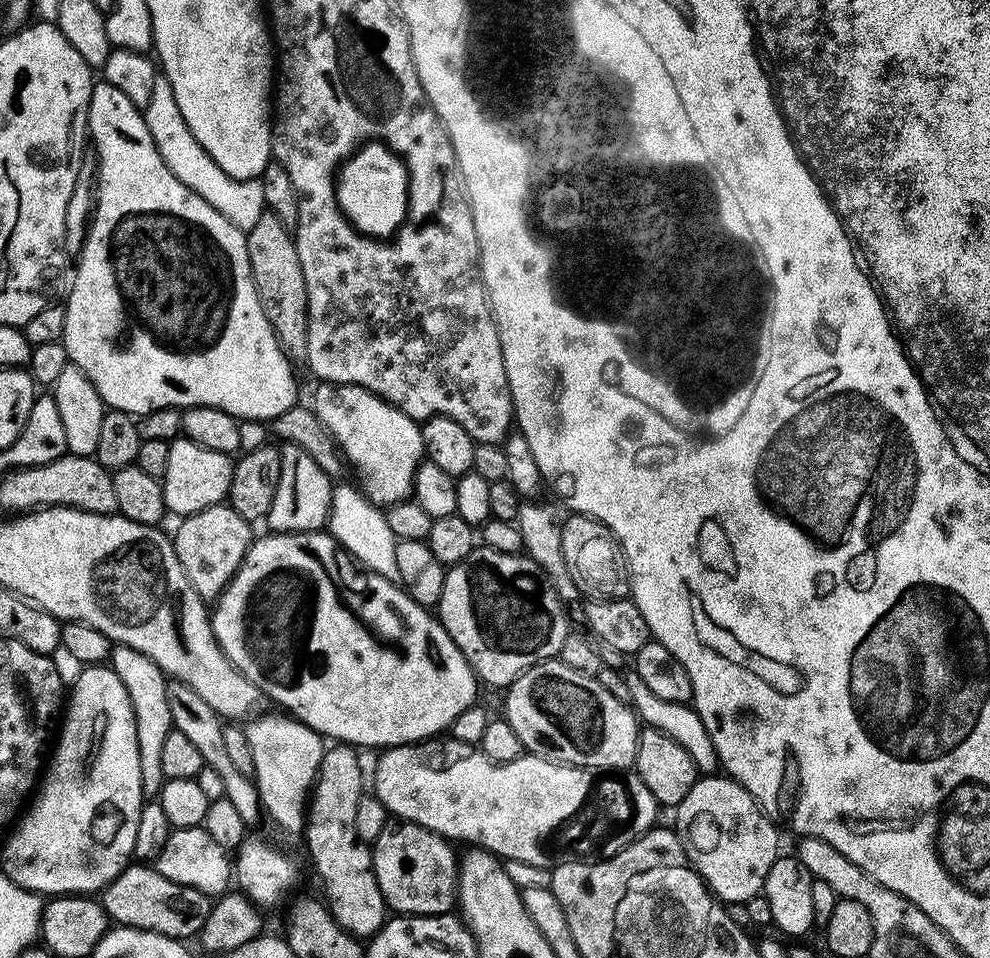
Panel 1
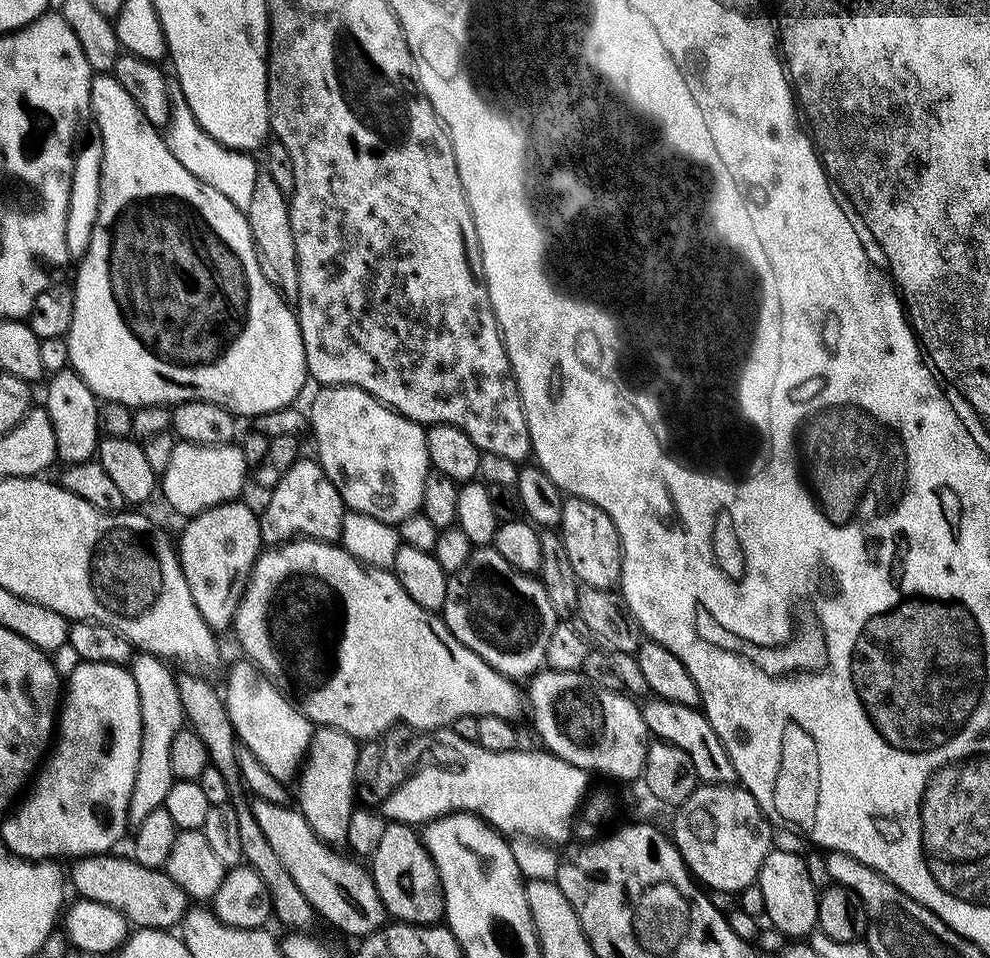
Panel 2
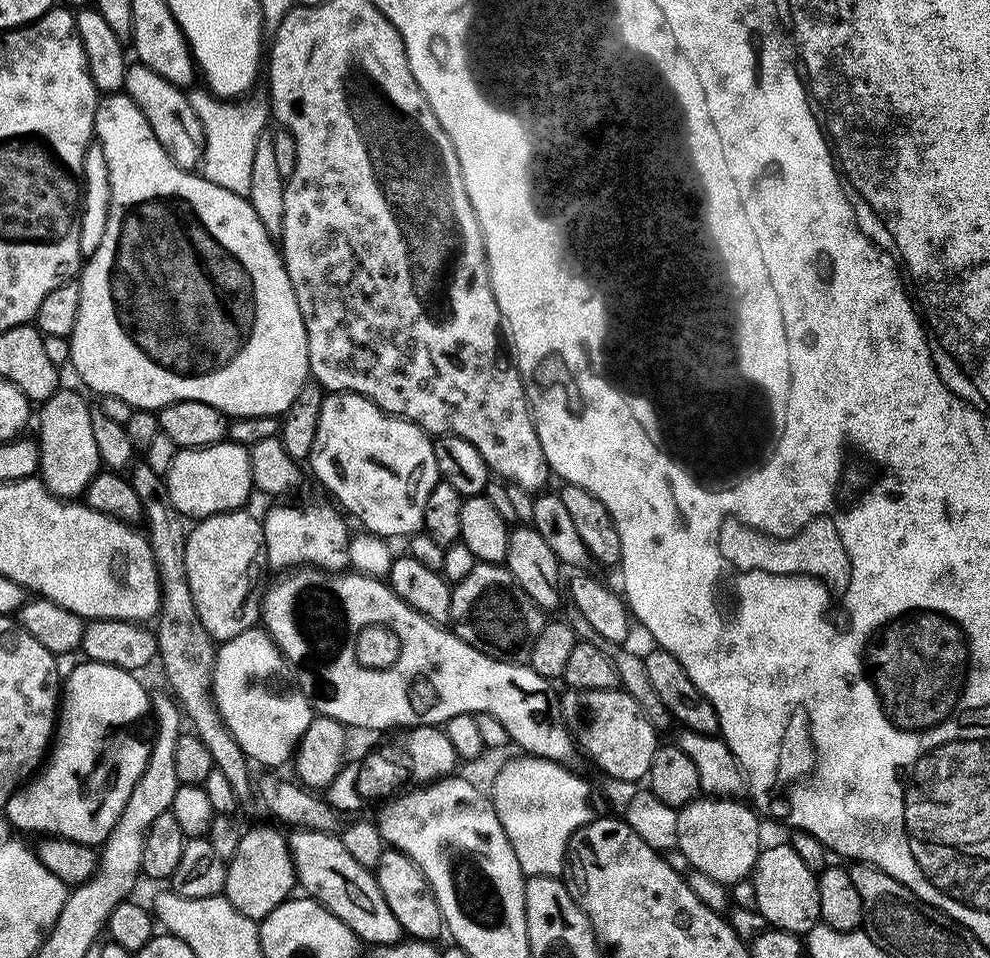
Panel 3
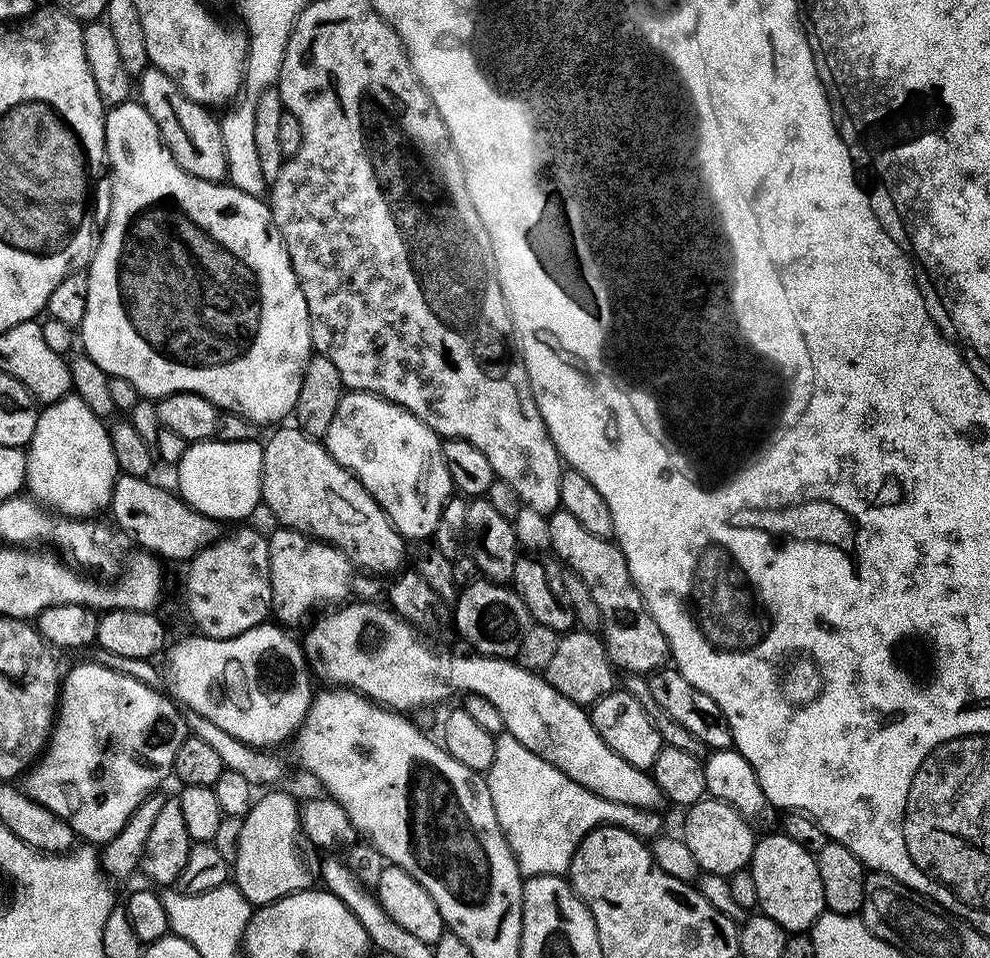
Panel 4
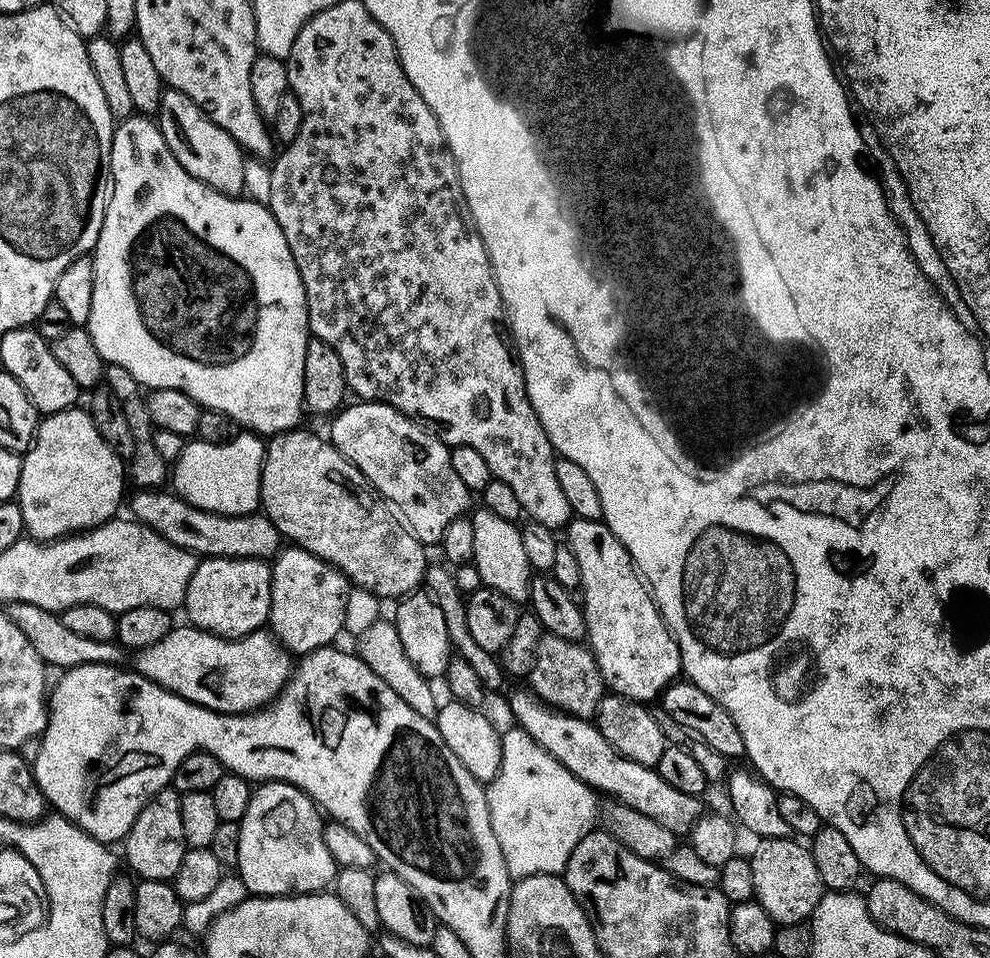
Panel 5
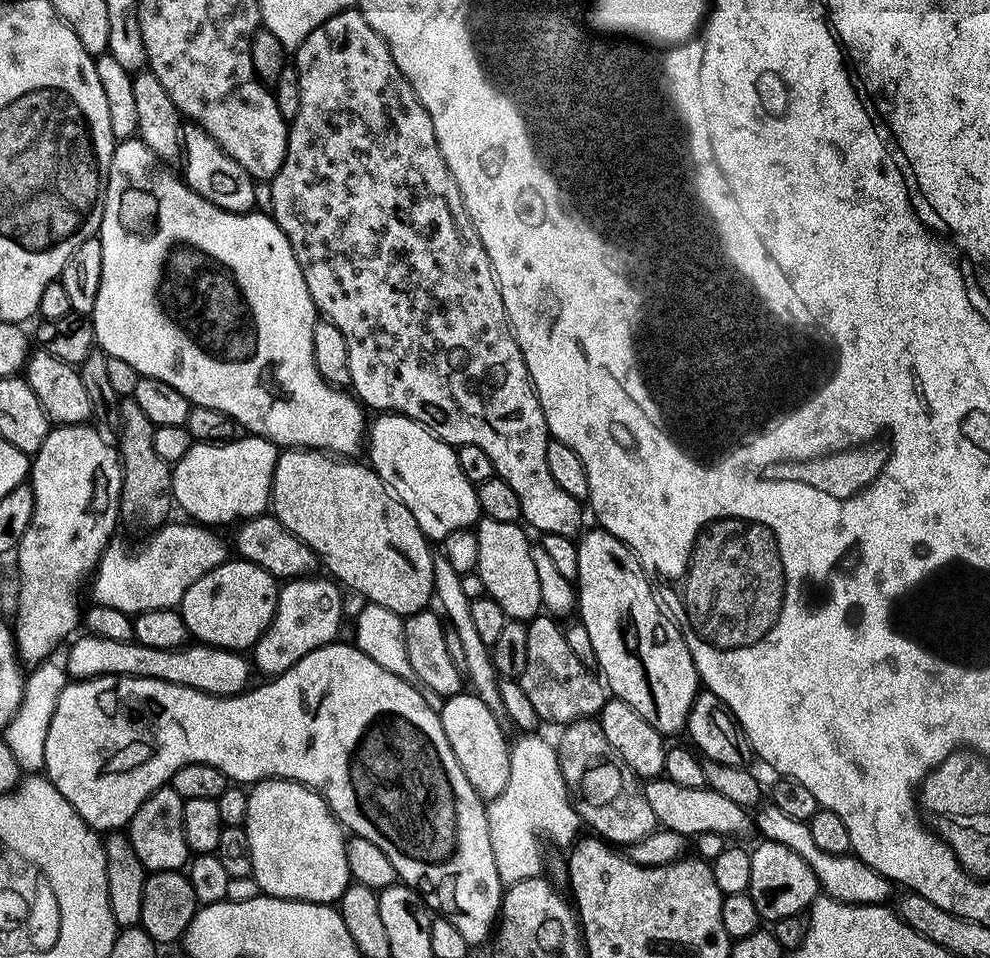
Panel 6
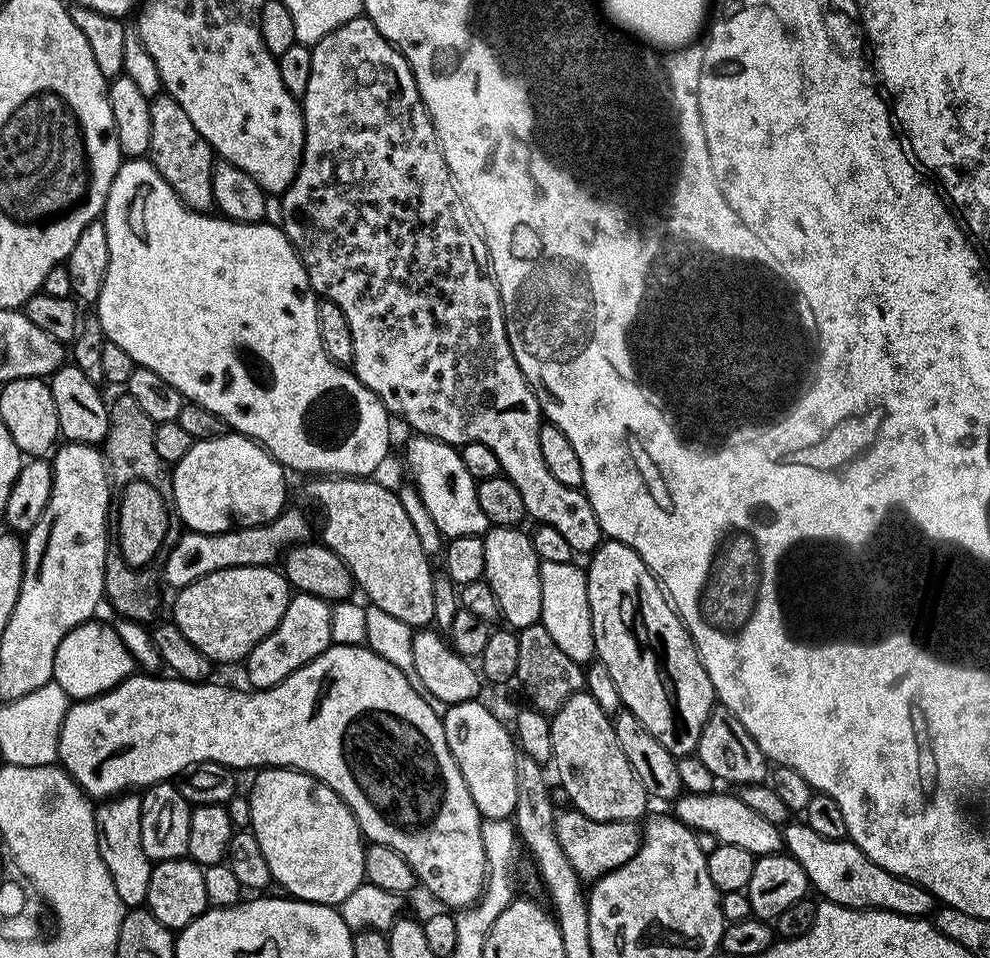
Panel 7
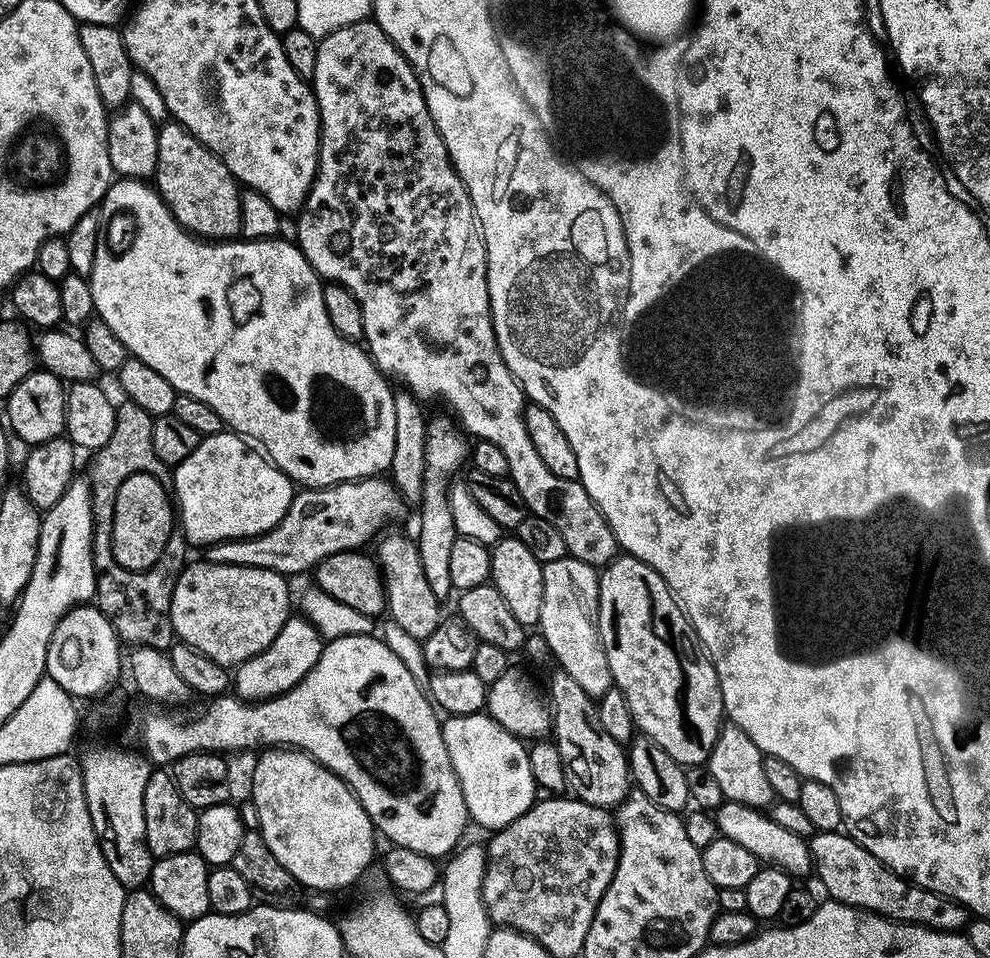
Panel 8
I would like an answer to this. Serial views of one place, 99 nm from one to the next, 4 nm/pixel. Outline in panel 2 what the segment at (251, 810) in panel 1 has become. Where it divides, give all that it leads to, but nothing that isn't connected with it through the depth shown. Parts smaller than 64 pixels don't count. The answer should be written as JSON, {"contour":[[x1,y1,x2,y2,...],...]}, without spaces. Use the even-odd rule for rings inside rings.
{"contour":[[257,799,251,801,251,806,258,827,262,829,262,834,266,834,266,842,270,842,274,854,278,854,282,866,286,866,290,878,294,878,298,890,302,890,306,902,310,902,321,921,325,920,338,931,355,938,369,936,384,927,386,913,382,898,378,898,371,871,360,865,363,863,333,845,325,844,295,807]]}

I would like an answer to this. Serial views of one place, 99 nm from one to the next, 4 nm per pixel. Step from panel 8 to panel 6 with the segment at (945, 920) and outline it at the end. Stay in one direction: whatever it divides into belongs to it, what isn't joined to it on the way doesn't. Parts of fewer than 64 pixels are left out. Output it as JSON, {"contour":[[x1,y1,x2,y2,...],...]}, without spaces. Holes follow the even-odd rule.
{"contour":[[765,803,757,807,754,812,754,828,760,831,759,834,765,840,773,840,782,846,790,846,810,870,814,870,814,878,820,884,820,892,825,896,834,898,843,904,882,904,887,905,888,899,892,896,894,885,892,881,887,880,878,870,866,866,855,854,826,854,826,850,819,849,814,843,814,838,810,834,807,824,798,822,798,818,786,818,782,810,772,803]]}

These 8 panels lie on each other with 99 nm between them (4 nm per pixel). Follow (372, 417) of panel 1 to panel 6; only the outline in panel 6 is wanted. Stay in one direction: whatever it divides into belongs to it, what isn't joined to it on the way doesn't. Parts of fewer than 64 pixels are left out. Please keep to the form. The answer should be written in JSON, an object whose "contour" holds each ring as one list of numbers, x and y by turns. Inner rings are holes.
{"contour":[[380,414,375,418,366,432,367,463,392,490,392,495,414,514,414,522,418,522,422,534,429,541,442,542,446,534,454,534,454,530,472,528,482,513,476,485,469,482,458,467,456,448,438,439,417,420,395,414]]}

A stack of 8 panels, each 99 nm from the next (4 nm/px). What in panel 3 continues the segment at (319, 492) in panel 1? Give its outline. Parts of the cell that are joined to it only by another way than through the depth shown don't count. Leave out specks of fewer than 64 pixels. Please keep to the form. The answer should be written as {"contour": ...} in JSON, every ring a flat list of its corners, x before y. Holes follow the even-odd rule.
{"contour":[[288,502,277,503,280,504,277,508,262,516,269,569,295,570,307,566,329,572,345,571,349,567,350,542,354,539,353,533,348,533,349,521,345,513,332,502,300,504,297,508,284,503]]}

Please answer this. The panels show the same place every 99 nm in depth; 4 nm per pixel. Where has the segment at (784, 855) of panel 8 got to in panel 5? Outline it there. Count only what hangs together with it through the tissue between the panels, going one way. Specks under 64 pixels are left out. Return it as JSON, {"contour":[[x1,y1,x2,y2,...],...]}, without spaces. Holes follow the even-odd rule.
{"contour":[[531,690,513,694,512,716,518,727,530,734,530,738,534,738,534,742,538,742,538,746,542,746,546,754,562,762,562,766,566,766,570,774,577,776,597,793,605,792,606,795,613,796,613,801,633,808,639,814,652,818,657,824,666,826,667,830,677,834,691,833,692,827,700,819,701,797,682,794,682,790,669,786,655,768,647,768,618,754,614,746,606,742,606,738,591,719,569,716,565,712,557,711,547,706]]}

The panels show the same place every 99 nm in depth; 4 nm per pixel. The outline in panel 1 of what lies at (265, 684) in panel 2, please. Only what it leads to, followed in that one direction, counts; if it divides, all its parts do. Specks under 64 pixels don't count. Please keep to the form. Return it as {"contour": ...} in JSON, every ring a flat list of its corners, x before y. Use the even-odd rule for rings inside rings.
{"contour":[[257,715,249,719,246,724,248,745,252,751,254,783,256,791,260,793,261,809,267,819,269,816,282,831,296,832,305,827,310,793,320,772,326,744,320,733,308,727,303,720,279,715]]}

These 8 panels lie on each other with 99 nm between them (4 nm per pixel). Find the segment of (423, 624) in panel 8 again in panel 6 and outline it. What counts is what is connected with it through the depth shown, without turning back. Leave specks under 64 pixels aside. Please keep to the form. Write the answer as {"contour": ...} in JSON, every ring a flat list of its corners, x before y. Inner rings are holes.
{"contour":[[315,448,283,449,274,466,271,515,276,516,290,534,302,538,302,542,314,550,317,561,328,567,327,575,331,579,345,589,353,588,358,595,365,596,363,599,367,603,384,606,403,618,425,611,434,600,433,545,422,534,418,522,414,522,414,514,410,514,404,503,392,495,380,475,367,463,355,464,354,461]]}

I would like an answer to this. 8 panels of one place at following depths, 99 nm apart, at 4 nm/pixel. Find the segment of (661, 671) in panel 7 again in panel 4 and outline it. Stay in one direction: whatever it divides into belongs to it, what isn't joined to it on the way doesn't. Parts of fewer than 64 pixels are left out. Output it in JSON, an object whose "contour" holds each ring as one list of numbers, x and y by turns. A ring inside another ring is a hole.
{"contour":[[557,510,548,516,550,522,551,551,561,565,576,572,590,586,594,602,600,607,602,639,608,657,617,669,625,673,651,674,663,667,669,659,668,639,662,634,658,622,649,614,640,588,632,581,628,563,619,543,590,534,574,514]]}

